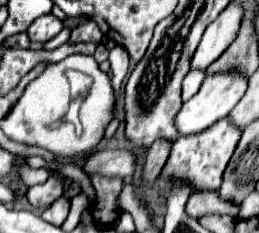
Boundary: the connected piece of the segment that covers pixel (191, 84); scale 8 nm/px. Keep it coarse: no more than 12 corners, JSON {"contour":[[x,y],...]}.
{"contour":[[191,70],[183,82],[183,102],[199,92],[207,70]]}

